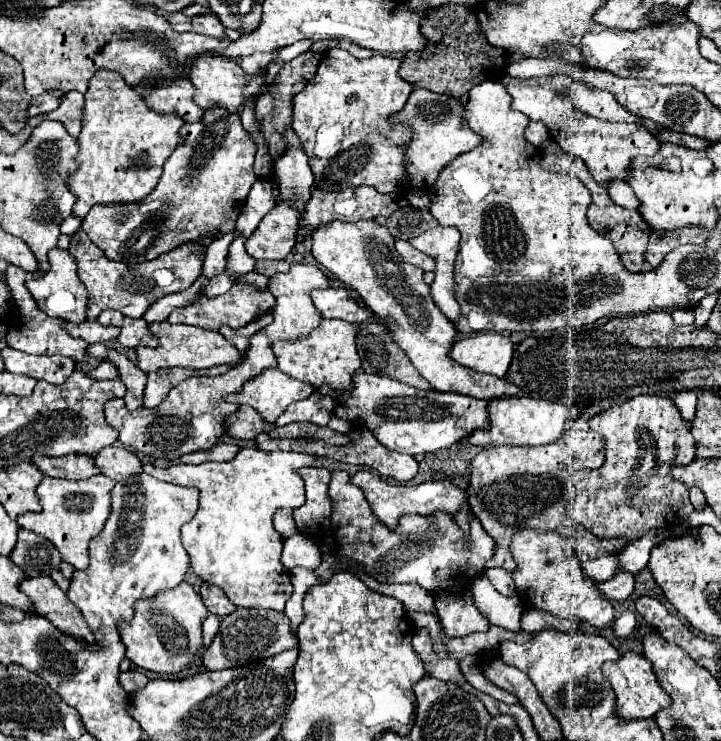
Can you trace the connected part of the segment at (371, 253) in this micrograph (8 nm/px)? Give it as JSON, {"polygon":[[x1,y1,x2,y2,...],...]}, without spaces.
{"polygon":[[374,219,356,223,332,221,322,225,312,235,312,255,338,281,362,297,366,307,388,327,396,345,408,355,412,365,436,391,470,395,478,399,496,399,504,397,506,393,522,393,508,381,472,371,448,355,454,345,456,327,434,305,430,287,424,283,424,271,400,259,394,249,394,237,384,225,376,223]]}

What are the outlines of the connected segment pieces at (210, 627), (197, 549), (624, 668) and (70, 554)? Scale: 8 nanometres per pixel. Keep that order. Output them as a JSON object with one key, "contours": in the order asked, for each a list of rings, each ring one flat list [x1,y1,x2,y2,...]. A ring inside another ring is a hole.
{"contours":[[[208,615,202,623,202,635,204,635,204,647,208,647,214,639,214,635,218,633,218,625,220,625,220,617,216,615]],[[254,447,240,449,238,455,228,463,202,463,202,465,172,465,166,469,158,469,154,465,144,465,146,471,154,473,158,479,182,485,182,487,198,487,200,491,200,509,192,521,182,527,182,545,190,555,190,567,194,573,206,581,218,585,228,599,236,607,248,609,276,609,282,611,286,599,292,595,292,583,288,579,288,571,280,563,282,553,282,537,272,527,272,515,278,507,298,509,304,505,304,481,300,479,298,469,316,467,324,461,324,457,310,453,292,453,292,451,260,451]],[[630,651,614,663,604,663,602,673,610,681,614,693,616,693,616,717,618,719,624,719,624,721,652,719,660,709,670,707,670,695,658,685,652,665,648,663,646,657]],[[94,475,90,479,66,481,44,477,36,487,36,495,40,499,42,511,20,515,16,521,22,529,32,531,36,535,44,535,62,555,62,561,74,565,76,569,88,567,88,541,102,531,104,521,110,515,110,491,114,481,104,475]]]}

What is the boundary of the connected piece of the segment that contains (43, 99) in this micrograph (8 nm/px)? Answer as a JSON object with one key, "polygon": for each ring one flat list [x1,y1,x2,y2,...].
{"polygon":[[40,95,40,97,32,99,28,115,34,117,34,115,40,115,40,113,50,113,56,107,60,107,60,97,56,97,56,95]]}

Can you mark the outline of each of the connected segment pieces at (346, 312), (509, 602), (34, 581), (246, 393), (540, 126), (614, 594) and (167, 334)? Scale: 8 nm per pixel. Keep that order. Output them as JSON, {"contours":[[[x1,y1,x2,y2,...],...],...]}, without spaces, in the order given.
{"contours":[[[328,287,328,289,316,289,310,293,314,307,328,319,342,319,352,323,362,323,368,319,376,319,368,309,360,307,344,287]],[[478,577,472,585,472,595,476,601,478,611,488,619,490,625,500,625,508,631,516,631,520,633,520,615,522,615,522,607,520,607,520,599,518,597,504,597,500,595,486,579]],[[32,577,20,583,20,589,34,603,34,611,46,617,60,631,72,635,74,639,82,639,90,645,96,643,92,631,88,629,78,607,66,597,66,593,52,583,50,577]],[[268,369,260,377,254,377,244,383,244,389,236,395,226,395,226,401,238,405,254,407,268,423,274,423,288,405,308,399,314,393,312,385,292,379,280,369]],[[536,121,536,123,530,123,530,125,528,125,528,129,526,129,526,139,528,139,532,145,540,147,546,139,550,139,550,135,548,135,548,129,544,127,544,123]],[[620,569,612,579,604,581,604,583,596,583,596,589,600,593,604,593,608,599,624,601,626,597,630,597,630,593,634,589,634,575]],[[168,321,150,323,150,331,158,337,156,347,136,347,138,353,138,367,146,373,166,369,166,367,186,367,186,369,208,369,214,365,238,365,244,361,242,351,236,351,234,345,228,343,224,335,204,327,190,327,190,325,170,325]]]}

